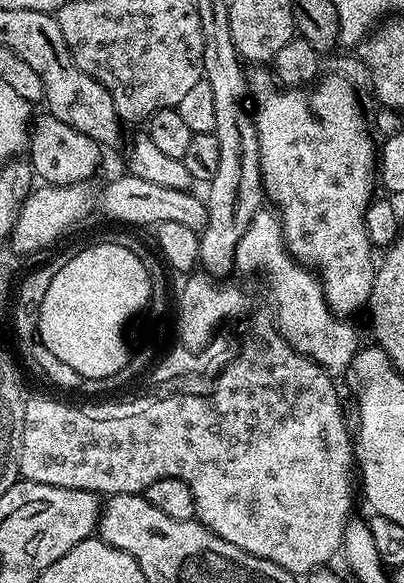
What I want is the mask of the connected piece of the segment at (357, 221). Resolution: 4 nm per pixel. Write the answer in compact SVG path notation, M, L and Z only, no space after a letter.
M267 70L257 71L260 72L256 76L251 76L250 91L254 99L256 95L254 120L260 142L260 176L267 202L272 202L271 206L278 212L289 255L315 272L334 314L352 317L348 315L367 308L378 266L374 255L372 259L374 248L364 220L364 210L374 198L372 190L378 187L378 147L375 142L372 144L373 132L364 131L360 99L342 76L325 74L307 95L304 89L281 89Z

